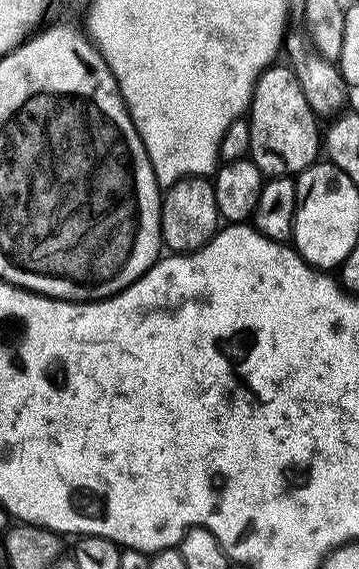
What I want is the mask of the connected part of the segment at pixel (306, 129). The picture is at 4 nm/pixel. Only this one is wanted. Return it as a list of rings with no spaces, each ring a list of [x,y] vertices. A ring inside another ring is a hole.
[[[272,63],[255,81],[249,110],[251,122],[250,160],[268,178],[298,175],[316,164],[321,153],[321,125],[309,107],[297,75],[286,64]]]

